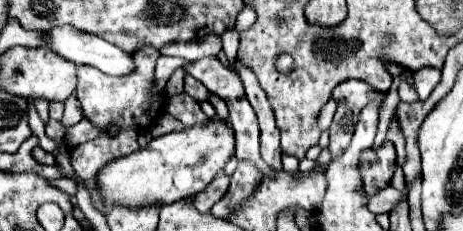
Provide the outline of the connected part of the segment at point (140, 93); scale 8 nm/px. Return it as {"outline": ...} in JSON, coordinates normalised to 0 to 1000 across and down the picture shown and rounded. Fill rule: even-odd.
{"outline":[[[330,199],[296,208],[287,225],[292,303],[274,329],[235,329],[218,320],[218,303],[184,286],[184,346],[192,346],[192,519],[218,563],[214,597],[205,597],[205,762],[235,693],[292,658],[300,641],[300,563],[317,554],[330,528],[330,494],[343,450],[326,433],[326,372],[335,268],[343,242],[343,216]],[[235,545],[248,545],[253,580],[235,580]]]}

